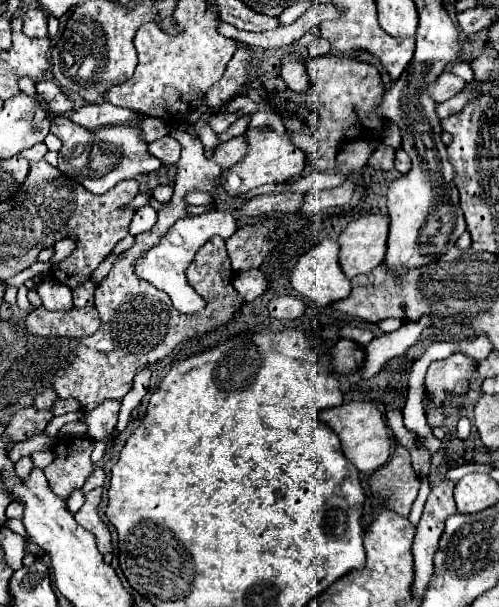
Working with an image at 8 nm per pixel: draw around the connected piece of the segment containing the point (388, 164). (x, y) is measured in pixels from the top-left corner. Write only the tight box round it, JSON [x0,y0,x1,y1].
[368,144,396,170]

